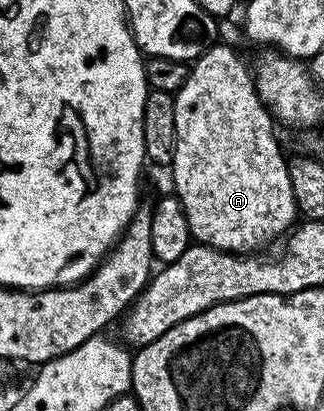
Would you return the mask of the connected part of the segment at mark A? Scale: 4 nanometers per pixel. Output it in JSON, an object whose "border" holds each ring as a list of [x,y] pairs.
{"border":[[[214,45],[210,47],[190,66],[187,81],[175,92],[175,137],[177,140],[175,141],[175,153],[171,164],[174,187],[172,187],[172,190],[180,199],[183,209],[187,213],[189,234],[196,242],[203,243],[206,247],[214,247],[220,251],[253,253],[260,248],[257,247],[260,243],[265,243],[268,239],[279,238],[278,240],[280,240],[298,222],[299,212],[295,196],[292,193],[291,179],[288,177],[287,155],[281,152],[281,147],[277,144],[277,135],[273,132],[275,120],[257,94],[254,72],[249,67],[245,68],[244,61],[235,52],[237,51],[232,46]]]}

